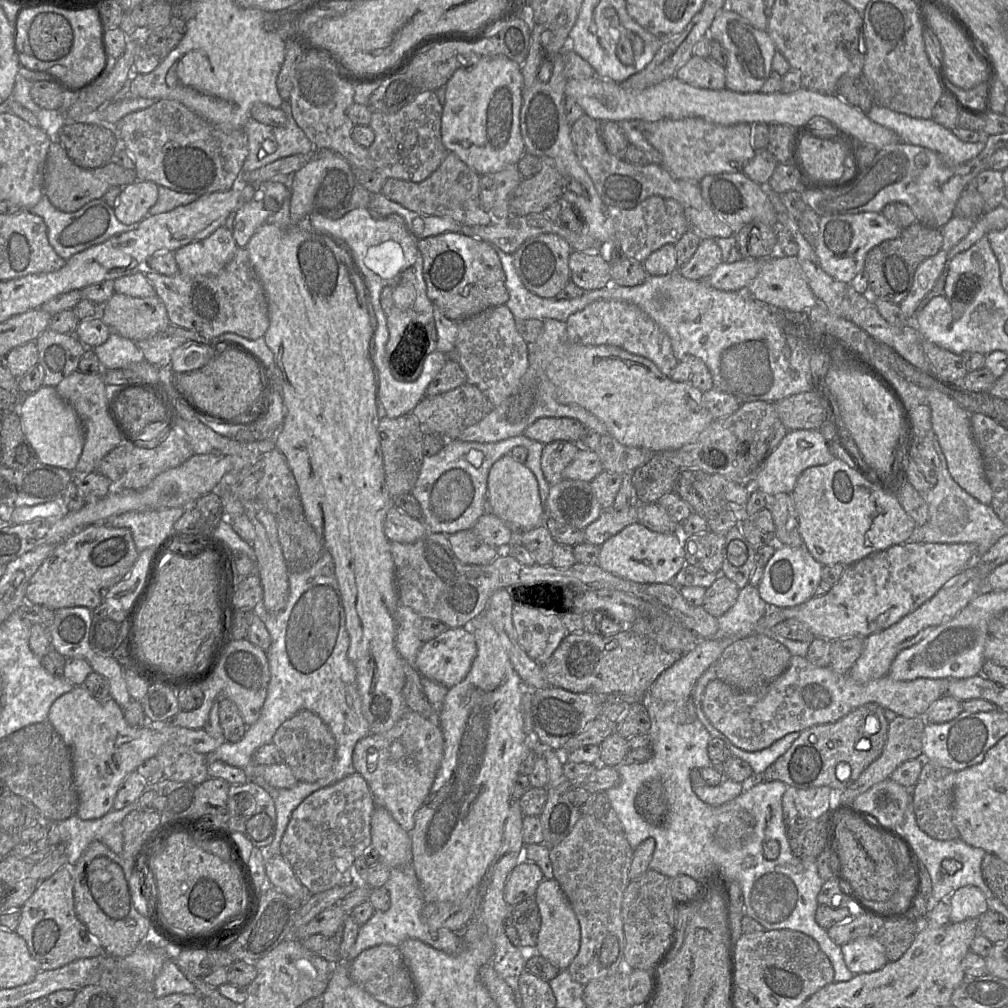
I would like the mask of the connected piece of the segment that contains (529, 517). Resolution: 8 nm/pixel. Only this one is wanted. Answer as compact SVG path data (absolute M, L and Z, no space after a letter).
M510 454L499 458L489 470L487 511L498 516L510 528L521 531L529 531L545 522L546 508L541 502L538 483L534 474Z

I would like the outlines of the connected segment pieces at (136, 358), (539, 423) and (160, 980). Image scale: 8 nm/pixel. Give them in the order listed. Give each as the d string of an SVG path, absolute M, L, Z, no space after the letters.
M111 332L105 343L93 348L102 369L121 369L144 360L143 352L133 340Z
M541 417L529 425L523 432L532 440L548 444L555 440L571 441L578 444L585 427L571 417Z
M167 959L153 982L154 996L162 998L169 994L195 994L193 981L179 969L173 959Z

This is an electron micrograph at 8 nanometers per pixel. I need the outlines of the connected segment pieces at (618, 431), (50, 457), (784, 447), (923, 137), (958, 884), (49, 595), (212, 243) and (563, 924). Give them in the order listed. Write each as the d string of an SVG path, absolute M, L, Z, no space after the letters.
M556 319L543 321L537 340L528 344L529 364L540 364L555 388L561 404L579 405L602 421L607 433L619 443L652 452L677 450L697 439L714 420L702 401L702 392L685 382L675 382L647 358L614 345L582 345L569 341L566 323Z
M42 386L34 393L21 395L18 413L24 435L35 450L38 461L73 472L83 449L84 429L75 410L60 398L55 387Z
M819 430L789 431L777 448L763 461L753 480L753 489L774 497L791 494L801 473L809 467L828 464L833 460L827 441Z
M878 104L872 106L867 116L875 123L895 132L899 141L935 151L946 164L957 165L965 163L975 158L985 147L984 138L974 143L963 142L950 129L941 126L932 119L913 118Z
M910 793L910 802L907 806L904 823L899 830L907 838L930 875L932 884L930 908L933 908L939 901L947 900L956 890L964 886L979 888L986 899L995 897L983 881L981 874L981 864L986 852L981 848L968 845L961 839L940 841L928 836L917 825L912 803L912 793Z
M105 523L87 526L54 547L30 579L25 601L26 603L42 605L52 610L77 606L93 610L104 601L105 592L126 577L138 554L129 529L115 528Z
M225 226L211 235L174 251L179 271L189 275L218 274L234 256L238 246Z
M544 878L537 887L534 899L540 911L541 927L533 951L559 970L568 969L580 948L580 925L575 912L555 879Z

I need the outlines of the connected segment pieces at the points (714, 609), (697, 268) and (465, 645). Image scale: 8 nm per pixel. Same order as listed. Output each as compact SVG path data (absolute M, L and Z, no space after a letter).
M720 575L706 588L702 607L710 615L719 618L736 603L739 591L739 587L732 580Z
M702 237L692 258L677 271L687 279L704 280L722 262L722 251L715 239Z
M448 627L435 638L422 644L415 660L415 667L422 677L450 688L466 677L476 655L474 635L467 628Z

